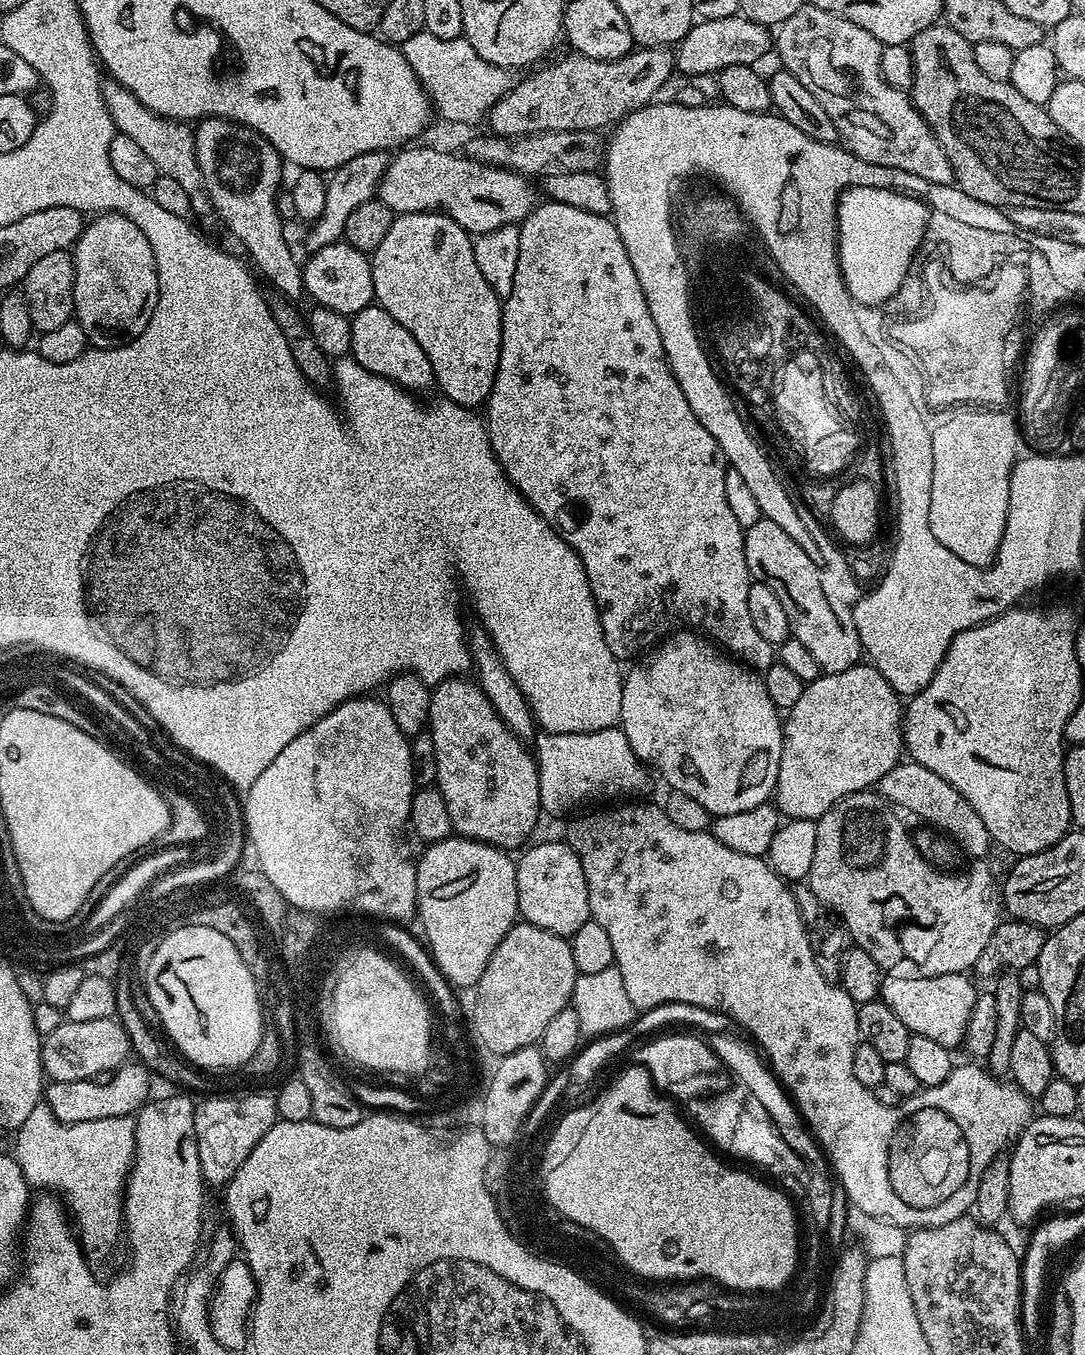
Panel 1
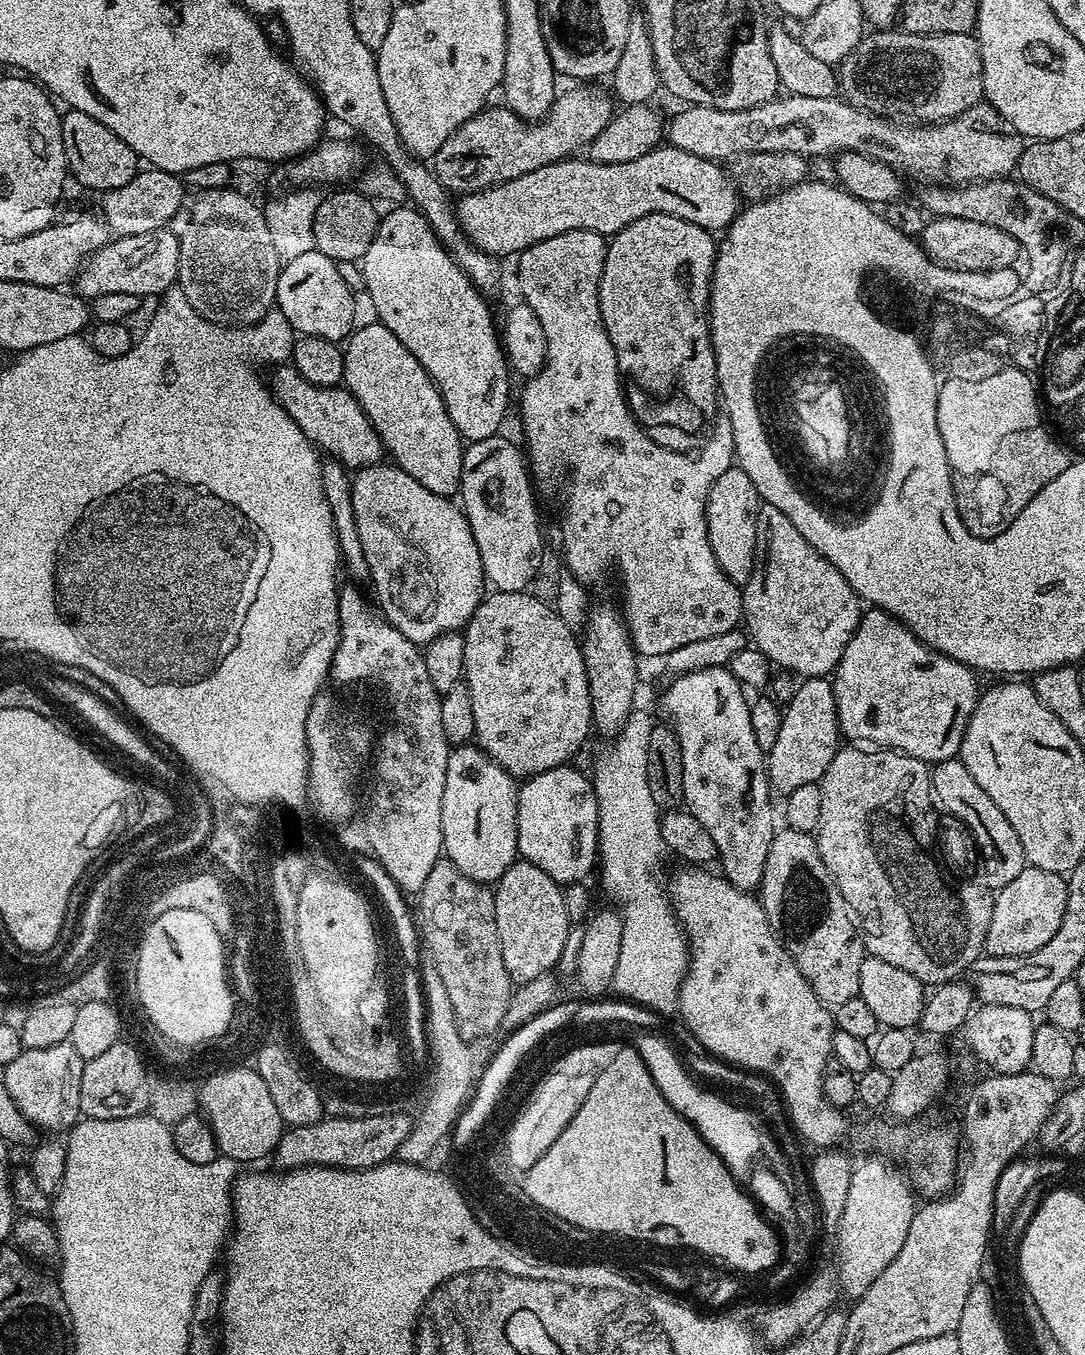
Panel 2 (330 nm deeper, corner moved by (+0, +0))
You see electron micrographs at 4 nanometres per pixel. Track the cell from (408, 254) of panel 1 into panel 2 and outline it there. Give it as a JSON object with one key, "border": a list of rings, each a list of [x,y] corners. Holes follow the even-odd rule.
{"border":[[[412,206],[388,211],[362,261],[364,290],[374,298],[378,321],[422,362],[465,441],[497,435],[508,412],[510,369],[487,299],[440,245],[420,211]]]}

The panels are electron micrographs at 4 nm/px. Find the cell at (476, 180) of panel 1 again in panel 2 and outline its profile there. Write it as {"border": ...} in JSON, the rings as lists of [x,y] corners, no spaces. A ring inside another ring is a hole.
{"border":[[[657,146],[651,148],[646,154],[642,154],[642,158],[634,158],[634,162],[614,162],[613,164],[603,164],[597,160],[587,158],[565,158],[553,163],[542,166],[538,170],[530,170],[530,174],[522,174],[518,178],[508,180],[505,184],[497,184],[491,188],[482,188],[478,192],[465,192],[455,201],[456,217],[462,226],[462,230],[472,239],[472,244],[478,246],[486,254],[497,258],[505,258],[504,256],[515,257],[521,252],[525,252],[531,244],[542,242],[546,238],[554,238],[554,234],[566,234],[570,230],[590,230],[597,232],[600,236],[611,238],[616,233],[622,231],[626,226],[630,226],[630,222],[638,222],[638,218],[646,218],[646,214],[670,214],[674,218],[682,218],[686,222],[694,222],[698,226],[709,230],[727,229],[735,216],[739,216],[742,211],[742,197],[729,173],[724,172],[719,163],[715,160],[707,160],[698,154],[690,154],[681,148],[671,146]]]}

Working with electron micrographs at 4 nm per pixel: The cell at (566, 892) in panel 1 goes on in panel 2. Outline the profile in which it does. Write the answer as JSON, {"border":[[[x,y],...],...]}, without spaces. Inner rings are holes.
{"border":[[[565,766],[563,768],[555,768],[554,770],[546,770],[537,776],[527,777],[519,785],[516,801],[518,802],[518,822],[516,829],[518,830],[518,846],[516,847],[517,853],[523,859],[529,860],[534,866],[538,866],[538,870],[546,870],[546,874],[550,874],[550,878],[554,878],[554,882],[561,886],[570,884],[579,884],[587,881],[588,875],[593,875],[594,869],[598,864],[598,845],[600,842],[600,819],[598,818],[598,802],[596,801],[596,790],[591,779],[588,780],[579,772],[578,769],[572,768],[573,766]]]}

